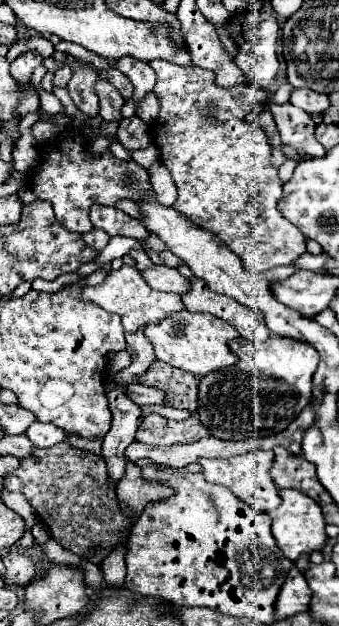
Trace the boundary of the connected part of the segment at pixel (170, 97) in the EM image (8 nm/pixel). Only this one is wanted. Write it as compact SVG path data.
M167 60L149 64L157 74L153 92L161 100L153 142L177 186L175 208L217 234L251 272L285 266L303 256L305 236L277 210L283 182L269 160L269 138L259 124L245 120L257 102L269 102L269 92L249 84L215 88L211 72L197 66L175 66Z

